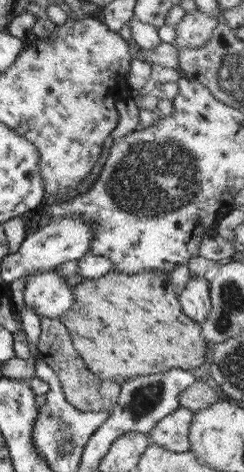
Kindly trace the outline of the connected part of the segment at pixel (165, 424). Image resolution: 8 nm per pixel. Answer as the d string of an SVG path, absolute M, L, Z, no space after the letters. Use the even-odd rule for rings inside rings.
M179 407L171 414L160 418L152 426L152 430L147 435L148 441L156 443L156 445L164 447L168 451L188 451L190 448L190 443L188 443L188 428L192 416L190 410Z

